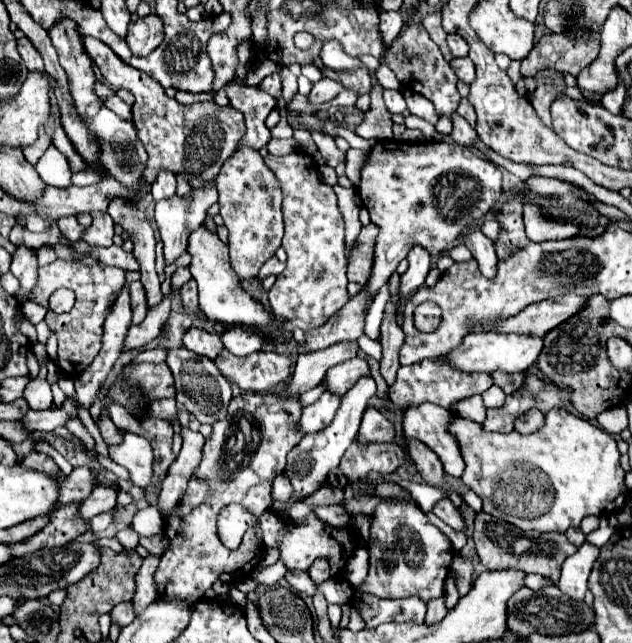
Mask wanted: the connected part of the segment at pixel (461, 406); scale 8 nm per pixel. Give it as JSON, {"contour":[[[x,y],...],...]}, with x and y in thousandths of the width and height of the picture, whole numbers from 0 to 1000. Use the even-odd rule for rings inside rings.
{"contour":[[[745,616],[739,622],[726,622],[726,628],[714,631],[714,641],[733,650],[745,650],[752,656],[764,656],[769,650],[769,635],[764,631],[761,616]]]}

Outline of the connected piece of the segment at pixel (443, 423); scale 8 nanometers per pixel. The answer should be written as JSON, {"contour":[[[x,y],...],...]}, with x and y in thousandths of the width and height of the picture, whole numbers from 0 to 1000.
{"contour":[[[672,625],[634,641],[634,666],[641,684],[657,681],[682,697],[695,709],[707,737],[729,740],[736,719],[720,678],[707,669],[707,656],[714,650],[717,644],[707,635]]]}

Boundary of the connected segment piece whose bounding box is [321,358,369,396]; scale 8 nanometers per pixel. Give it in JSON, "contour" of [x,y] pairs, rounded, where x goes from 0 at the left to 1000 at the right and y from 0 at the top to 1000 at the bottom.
{"contour":[[[555,557],[549,563],[540,563],[521,572],[508,597],[527,616],[543,616],[565,594],[565,588],[578,585],[581,579],[584,579],[584,569],[574,557]]]}

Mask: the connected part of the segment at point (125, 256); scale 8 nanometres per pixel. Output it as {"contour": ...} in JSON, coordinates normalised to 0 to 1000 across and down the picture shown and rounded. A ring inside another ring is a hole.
{"contour":[[[130,373],[117,376],[116,384],[127,393],[149,400],[155,406],[195,421],[222,421],[222,414],[209,393],[198,392],[193,384],[179,379],[176,384],[144,384]]]}

